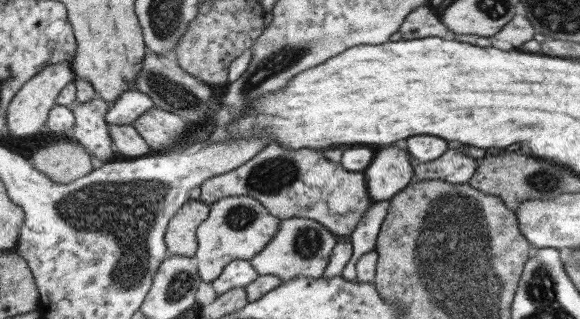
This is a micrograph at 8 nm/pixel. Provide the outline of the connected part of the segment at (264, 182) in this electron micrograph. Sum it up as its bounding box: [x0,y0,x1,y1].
[198,141,373,235]

